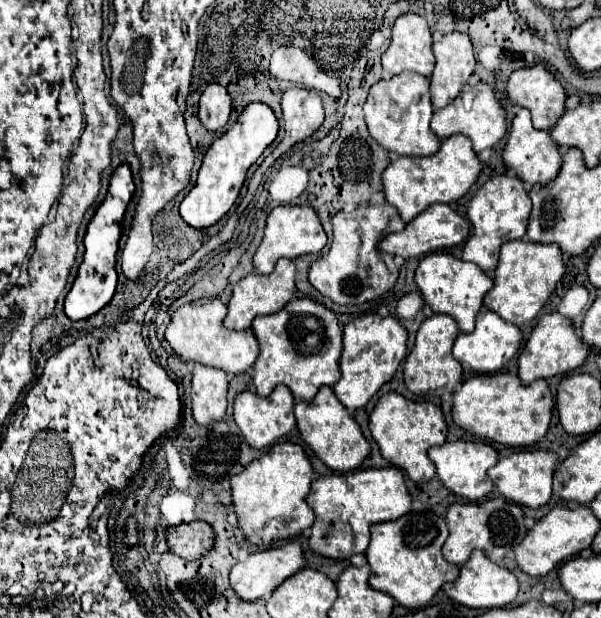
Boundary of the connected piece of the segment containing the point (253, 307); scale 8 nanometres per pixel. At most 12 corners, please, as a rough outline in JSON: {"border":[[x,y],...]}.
{"border":[[295,265],[243,277],[229,299],[225,327],[249,329],[293,299]]}

